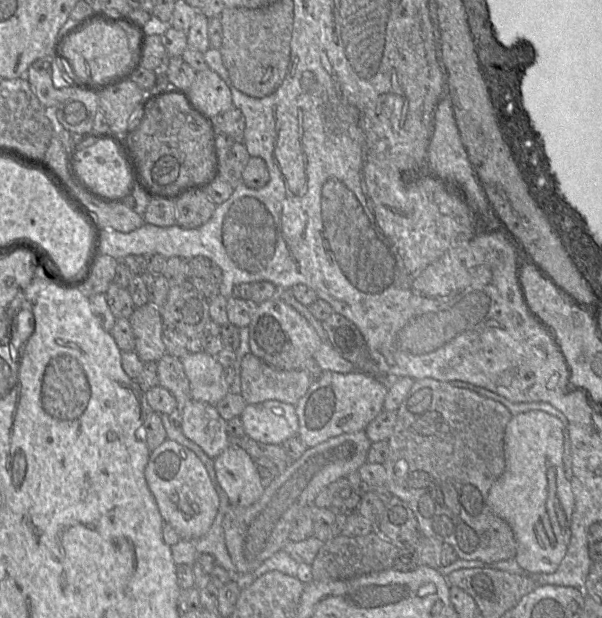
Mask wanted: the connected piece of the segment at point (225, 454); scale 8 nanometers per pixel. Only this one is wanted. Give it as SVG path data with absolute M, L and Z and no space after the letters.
M229 445L214 460L216 479L230 504L249 506L263 494L264 487L254 459L241 447Z

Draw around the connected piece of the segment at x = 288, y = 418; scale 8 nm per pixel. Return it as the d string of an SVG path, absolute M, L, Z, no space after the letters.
M279 400L247 404L240 419L250 439L264 444L281 444L299 431L295 405Z

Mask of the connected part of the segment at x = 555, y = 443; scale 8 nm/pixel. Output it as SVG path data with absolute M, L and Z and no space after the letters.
M544 411L519 413L506 426L505 469L489 491L488 505L511 527L517 541L515 559L527 573L554 573L570 542L575 499L564 471L563 444L562 421Z

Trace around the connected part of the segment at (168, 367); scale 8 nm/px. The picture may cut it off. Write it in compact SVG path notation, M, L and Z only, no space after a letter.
M165 353L158 361L158 383L175 397L178 410L191 399L189 380L181 359Z

